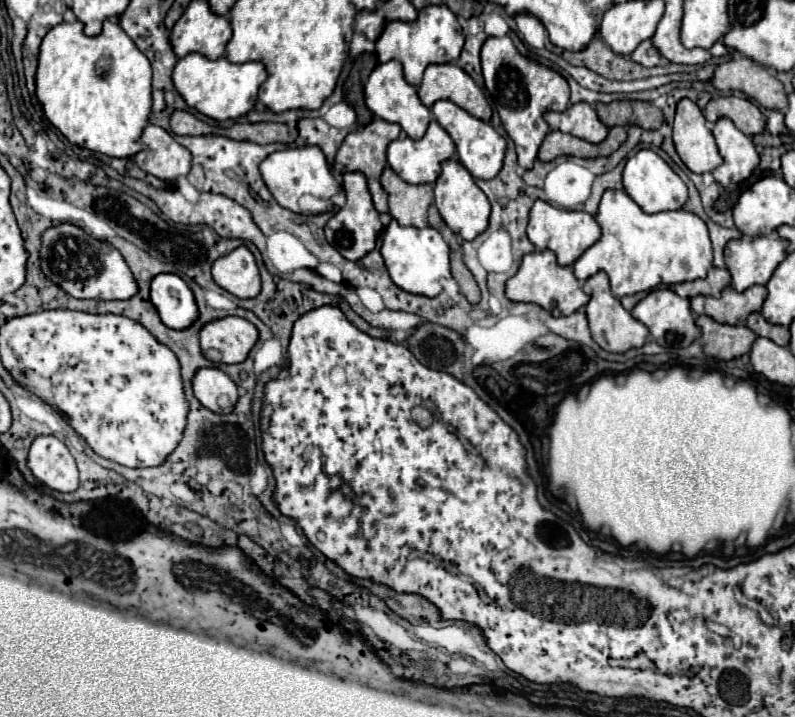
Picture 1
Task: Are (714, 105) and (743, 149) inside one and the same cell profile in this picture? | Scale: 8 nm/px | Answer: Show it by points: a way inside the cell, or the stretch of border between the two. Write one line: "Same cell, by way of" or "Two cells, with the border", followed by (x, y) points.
Two cells, with the border (712, 126), (717, 123), (717, 120), (726, 117), (726, 119), (731, 119), (733, 124), (743, 134), (752, 137)

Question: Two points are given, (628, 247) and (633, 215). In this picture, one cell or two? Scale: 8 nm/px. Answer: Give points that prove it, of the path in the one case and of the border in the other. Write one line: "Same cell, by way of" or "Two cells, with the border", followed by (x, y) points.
Same cell, by way of (626, 225)

